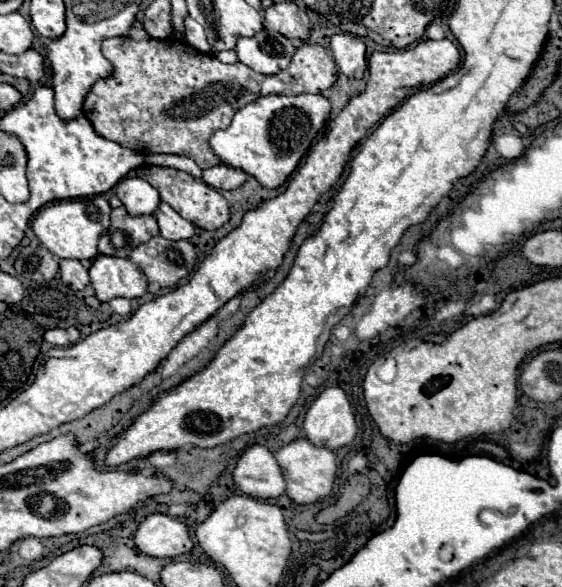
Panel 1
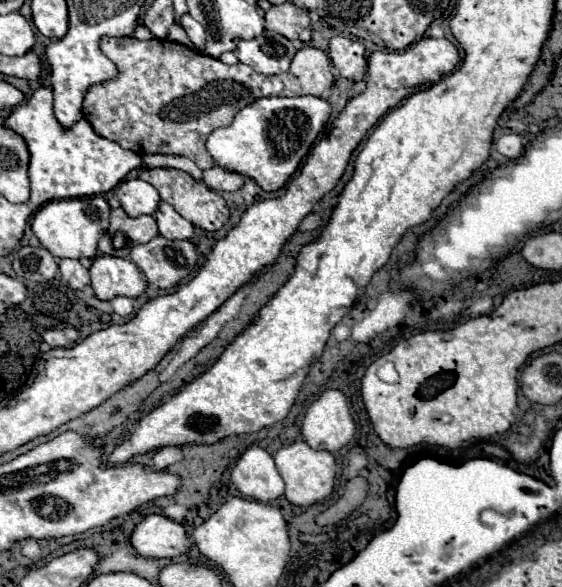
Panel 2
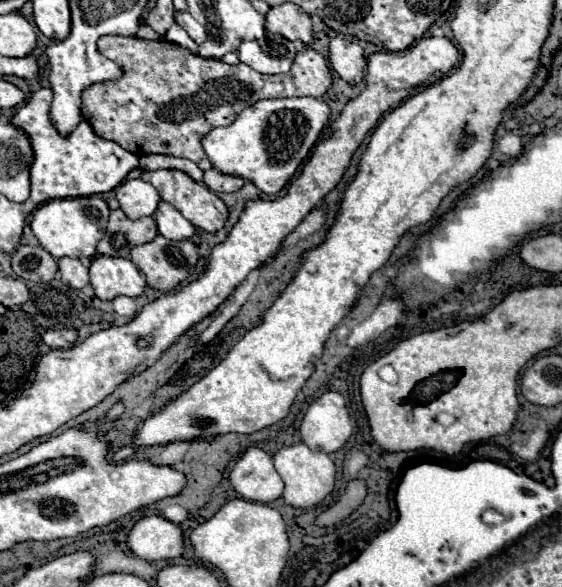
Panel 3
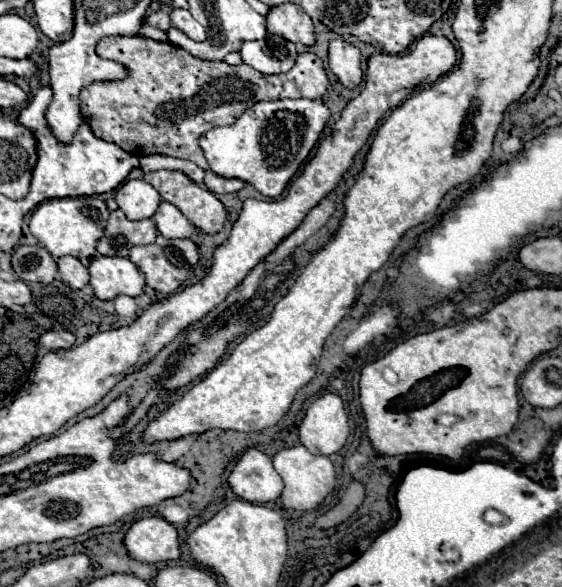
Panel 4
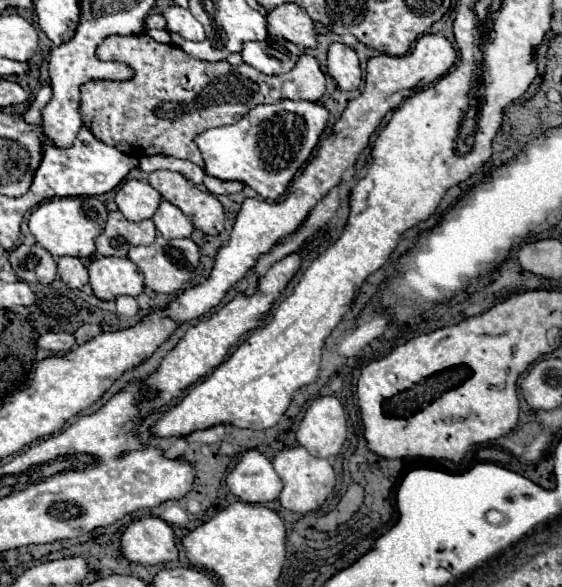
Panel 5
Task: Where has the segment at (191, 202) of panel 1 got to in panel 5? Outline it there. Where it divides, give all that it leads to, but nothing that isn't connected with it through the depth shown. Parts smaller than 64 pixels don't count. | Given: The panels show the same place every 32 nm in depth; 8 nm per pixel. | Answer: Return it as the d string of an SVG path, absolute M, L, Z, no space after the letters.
M170 170L152 172L148 174L146 182L154 190L158 190L164 200L178 206L190 218L190 222L204 234L216 236L224 230L224 208L218 198L208 190L192 184L182 174Z

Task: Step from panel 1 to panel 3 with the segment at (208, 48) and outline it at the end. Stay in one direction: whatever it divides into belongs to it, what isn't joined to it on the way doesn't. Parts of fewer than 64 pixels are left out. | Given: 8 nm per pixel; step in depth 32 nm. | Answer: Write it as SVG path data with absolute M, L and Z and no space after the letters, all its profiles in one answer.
M178 12L176 14L176 22L188 32L188 36L196 42L196 44L202 44L206 40L206 30L202 24L198 24L188 12Z

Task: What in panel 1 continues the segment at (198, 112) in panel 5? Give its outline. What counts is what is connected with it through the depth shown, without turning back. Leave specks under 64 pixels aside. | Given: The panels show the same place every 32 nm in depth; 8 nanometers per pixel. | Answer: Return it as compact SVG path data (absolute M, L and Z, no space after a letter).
M126 36L120 38L108 38L102 44L102 54L106 60L112 62L112 74L106 78L100 78L88 92L84 100L84 116L92 122L98 136L118 142L124 148L138 150L138 152L162 152L162 154L184 154L192 158L200 168L210 168L220 164L220 158L210 148L210 136L216 130L228 128L234 112L238 112L244 104L250 104L252 100L266 96L266 94L320 94L326 88L330 88L338 80L338 66L330 54L328 48L320 44L304 42L300 48L296 48L292 62L286 70L266 76L258 74L252 68L244 66L242 62L236 62L232 66L222 64L216 56L202 54L196 48L192 48L188 42L178 38L166 38L166 40L130 40Z

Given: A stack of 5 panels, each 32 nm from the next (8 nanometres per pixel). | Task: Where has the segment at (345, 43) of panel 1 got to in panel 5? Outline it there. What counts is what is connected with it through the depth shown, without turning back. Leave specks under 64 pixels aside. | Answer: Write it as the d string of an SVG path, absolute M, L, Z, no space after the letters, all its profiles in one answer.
M332 42L328 50L328 72L342 90L356 90L362 82L358 52L342 42Z

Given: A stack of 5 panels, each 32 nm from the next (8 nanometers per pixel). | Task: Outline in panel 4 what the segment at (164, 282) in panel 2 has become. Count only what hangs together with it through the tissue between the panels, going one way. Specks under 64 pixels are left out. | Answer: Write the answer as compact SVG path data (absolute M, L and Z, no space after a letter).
M158 234L156 242L146 246L132 246L130 260L144 272L146 284L162 294L172 294L180 284L192 274L192 268L198 264L198 248L192 240L168 240Z

